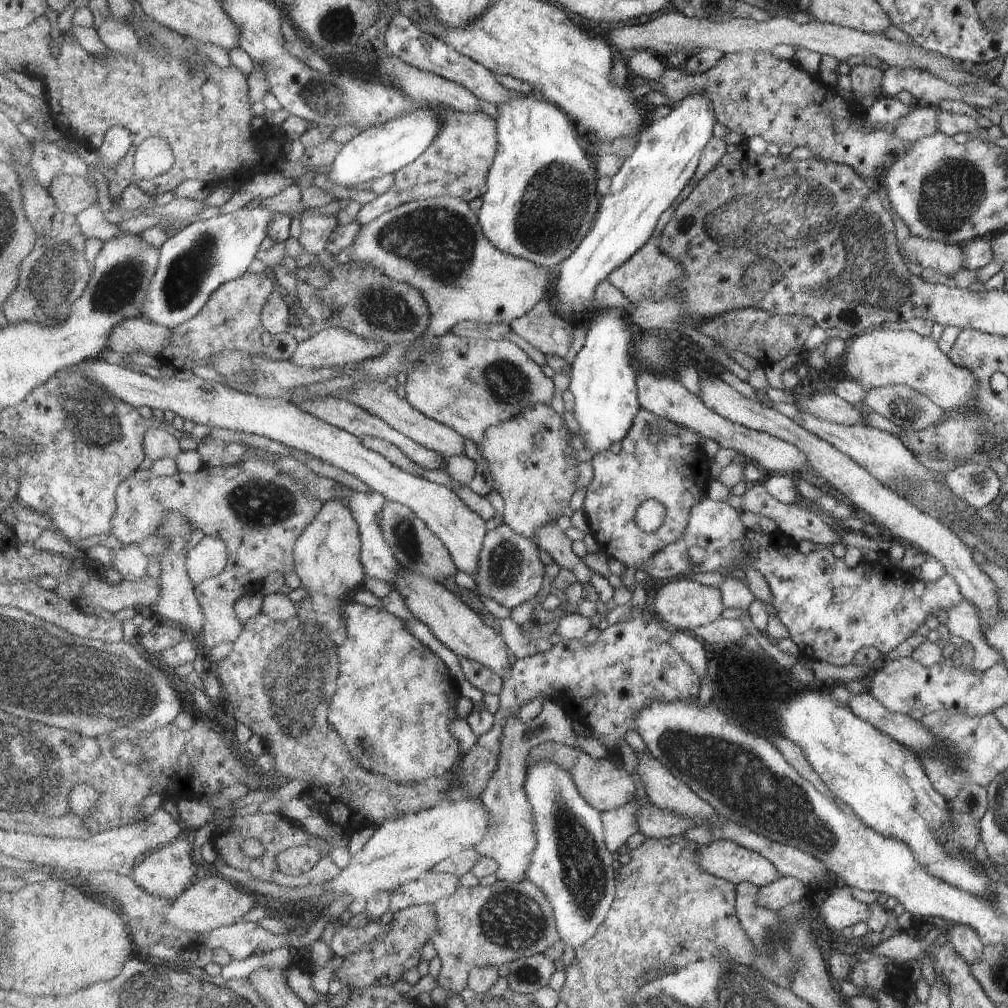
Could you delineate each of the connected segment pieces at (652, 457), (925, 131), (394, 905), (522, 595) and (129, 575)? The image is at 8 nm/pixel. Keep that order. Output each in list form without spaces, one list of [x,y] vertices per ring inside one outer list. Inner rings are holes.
[[[642,407],[630,434],[623,440],[622,450],[618,454],[607,450],[592,458],[594,478],[588,488],[584,510],[588,513],[593,528],[592,534],[608,557],[617,559],[626,567],[642,570],[653,562],[662,549],[685,538],[689,532],[693,508],[704,498],[704,486],[708,482],[708,464],[700,442],[702,440],[694,429],[663,419]],[[650,499],[659,500],[668,509],[666,523],[653,533],[645,531],[637,523],[638,510]]]
[[[918,107],[905,118],[893,122],[893,133],[908,143],[932,136],[939,131],[937,107]]]
[[[428,873],[412,886],[397,890],[391,898],[391,912],[414,905],[435,905],[454,896],[462,886],[460,877],[450,873]]]
[[[506,522],[490,531],[485,538],[485,550],[481,554],[481,572],[477,588],[484,596],[510,608],[518,608],[536,598],[544,590],[544,576],[548,558],[532,539],[519,533]]]
[[[122,544],[112,552],[115,554],[114,568],[122,574],[123,580],[142,579],[148,576],[150,558],[141,545]]]

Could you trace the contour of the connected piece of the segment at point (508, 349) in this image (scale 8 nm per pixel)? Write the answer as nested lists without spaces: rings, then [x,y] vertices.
[[[450,331],[441,337],[437,351],[428,351],[423,356],[423,362],[415,362],[409,370],[408,381],[404,385],[408,392],[407,399],[414,405],[414,408],[452,427],[478,446],[485,439],[490,427],[512,420],[535,404],[550,405],[556,396],[556,382],[546,376],[542,366],[534,362],[526,350],[508,339],[504,341],[473,339],[461,337]]]

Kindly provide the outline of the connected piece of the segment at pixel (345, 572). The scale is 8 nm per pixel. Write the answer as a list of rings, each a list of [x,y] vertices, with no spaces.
[[[338,495],[335,499],[329,500],[322,508],[321,514],[309,526],[308,530],[298,541],[295,556],[299,578],[302,580],[302,587],[307,588],[311,594],[308,599],[299,604],[299,614],[305,621],[312,619],[318,621],[334,639],[338,647],[341,647],[349,639],[349,630],[345,624],[344,601],[349,602],[350,596],[354,596],[358,590],[364,588],[367,568],[362,560],[363,534],[358,519],[349,504]]]

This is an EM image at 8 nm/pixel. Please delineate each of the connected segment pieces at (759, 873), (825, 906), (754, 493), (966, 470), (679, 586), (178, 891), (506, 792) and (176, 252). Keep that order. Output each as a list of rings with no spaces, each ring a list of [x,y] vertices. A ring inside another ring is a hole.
[[[728,839],[714,840],[708,845],[698,845],[697,863],[715,877],[730,881],[733,885],[740,883],[755,884],[759,888],[773,883],[778,877],[778,869],[765,857],[753,849],[736,844]]]
[[[840,883],[820,905],[823,921],[832,932],[837,934],[856,923],[866,923],[870,911],[866,903],[854,899],[851,888]]]
[[[762,482],[751,483],[741,498],[742,511],[750,511],[773,520],[777,524],[779,531],[783,535],[790,537],[796,544],[804,542],[804,540],[813,542],[817,547],[829,547],[836,543],[842,543],[841,537],[832,530],[830,521],[802,507],[798,502],[782,504],[771,494],[768,494]]]
[[[968,463],[945,474],[945,484],[972,508],[984,508],[1000,496],[1002,482],[988,464]]]
[[[679,578],[663,586],[655,598],[655,610],[659,619],[667,626],[682,632],[693,632],[698,627],[705,627],[713,623],[725,606],[720,602],[720,592],[710,585],[703,585],[692,579]]]
[[[184,835],[177,842],[166,845],[164,848],[156,848],[144,857],[136,867],[133,877],[137,884],[148,892],[177,900],[196,881],[198,867],[192,853],[192,840],[190,836]]]
[[[548,697],[545,699],[544,712],[539,716],[536,724],[528,724],[521,719],[521,715],[514,715],[506,723],[505,735],[501,742],[499,767],[482,796],[482,800],[491,812],[493,830],[490,836],[475,848],[482,856],[491,856],[500,863],[497,875],[502,881],[521,883],[528,879],[527,872],[533,863],[533,856],[537,849],[538,835],[535,829],[533,806],[525,789],[529,774],[527,768],[529,755],[536,747],[547,742],[580,749],[578,734],[572,722],[567,706],[560,699]]]
[[[245,207],[235,213],[198,221],[170,237],[161,247],[161,264],[154,277],[153,286],[150,287],[145,316],[142,318],[171,329],[196,318],[221,286],[242,278],[250,270],[254,260],[258,258],[258,252],[261,252],[260,244],[264,244],[264,238],[268,238],[269,226],[276,215],[276,212],[266,208]]]

